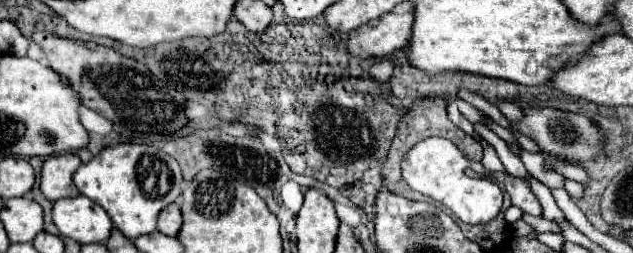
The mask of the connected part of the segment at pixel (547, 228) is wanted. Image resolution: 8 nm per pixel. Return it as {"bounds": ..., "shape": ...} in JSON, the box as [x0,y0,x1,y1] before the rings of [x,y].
{"bounds":[522,215,562,235],"shape":[[[524,215],[522,219],[524,219],[528,225],[532,225],[532,229],[534,229],[536,233],[558,233],[558,235],[562,235],[562,229],[560,229],[554,221],[550,221],[550,219],[532,217],[532,215]]]}

